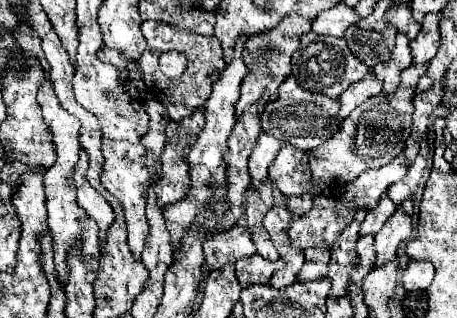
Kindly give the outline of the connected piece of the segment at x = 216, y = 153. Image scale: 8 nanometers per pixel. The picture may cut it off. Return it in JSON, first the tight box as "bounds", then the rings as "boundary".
{"bounds":[163,34,249,250],"boundary":[[[241,34],[241,38],[237,40],[235,46],[235,58],[231,64],[227,64],[227,68],[221,72],[219,80],[213,84],[213,94],[205,104],[205,128],[199,134],[197,144],[191,148],[189,152],[189,176],[191,176],[191,190],[187,194],[187,198],[183,198],[181,202],[175,202],[171,206],[167,206],[163,210],[165,222],[167,222],[167,230],[171,234],[171,242],[173,242],[173,250],[177,248],[177,238],[181,238],[181,234],[185,234],[185,226],[189,226],[189,222],[193,222],[193,214],[197,214],[197,210],[201,210],[201,206],[217,206],[217,210],[221,208],[221,198],[225,198],[225,162],[223,162],[223,154],[227,150],[227,138],[237,122],[235,118],[235,104],[239,98],[239,86],[241,80],[245,78],[245,74],[249,72],[245,62],[243,62],[243,48],[245,48],[245,40],[247,36]]]}

